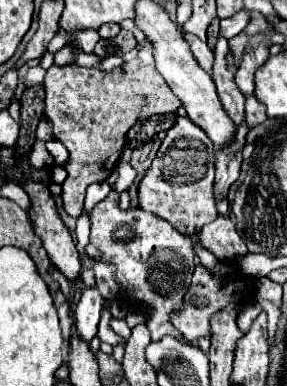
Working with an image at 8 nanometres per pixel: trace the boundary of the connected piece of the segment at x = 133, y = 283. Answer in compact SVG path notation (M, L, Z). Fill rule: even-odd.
M111 191L101 203L93 207L91 219L91 237L85 253L115 267L119 299L125 301L127 293L131 293L135 305L151 307L147 329L151 331L153 341L159 341L165 335L187 341L173 327L171 317L183 307L183 297L191 285L191 277L195 271L195 251L191 247L191 239L173 229L169 221L163 221L161 217L143 211L141 207L129 207L127 211L123 211L119 207L117 191Z

